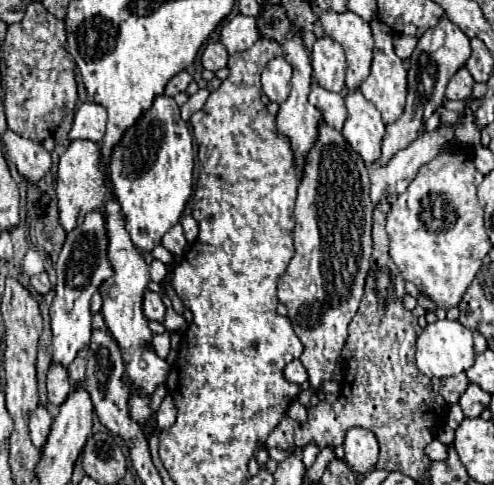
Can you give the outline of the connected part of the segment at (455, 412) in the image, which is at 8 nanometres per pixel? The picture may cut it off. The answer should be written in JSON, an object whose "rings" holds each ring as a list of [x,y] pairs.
{"rings":[[[455,403],[455,405],[451,405],[449,407],[449,413],[447,413],[447,425],[451,427],[451,429],[457,429],[459,427],[459,423],[463,421],[463,411],[461,411],[461,407]]]}

